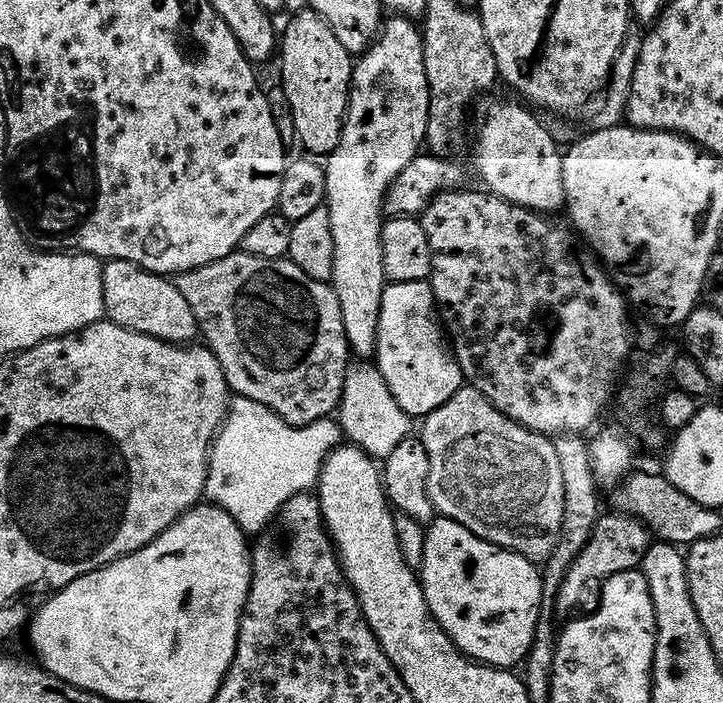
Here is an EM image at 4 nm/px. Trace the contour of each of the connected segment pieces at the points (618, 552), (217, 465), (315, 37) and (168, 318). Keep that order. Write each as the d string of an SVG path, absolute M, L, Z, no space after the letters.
M618 514L605 518L601 517L591 529L590 538L587 540L580 554L573 560L568 572L565 574L558 596L556 598L556 616L560 622L581 620L583 613L589 614L597 610L599 601L584 601L582 596L589 590L590 584L602 584L614 574L635 571L650 546L652 538L646 526L637 519Z
M233 397L224 426L209 453L205 499L236 517L243 527L252 526L256 534L265 531L266 524L270 524L284 504L298 494L296 436L297 429L278 418L261 399Z
M305 10L289 20L288 29L282 32L278 61L284 79L282 90L292 90L291 98L290 94L282 94L291 123L298 131L305 132L312 144L319 142L320 135L339 137L352 91L353 53L344 49L332 27L316 11Z
M109 260L103 265L103 270L104 310L111 323L132 332L141 332L143 336L165 340L167 344L187 345L184 336L197 339L194 310L190 310L190 302L182 298L179 287L171 279L157 276L155 272L148 272L125 260Z

